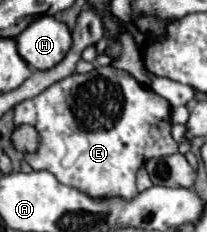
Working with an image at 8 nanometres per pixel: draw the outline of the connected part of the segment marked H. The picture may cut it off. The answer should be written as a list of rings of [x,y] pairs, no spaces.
[[[41,16],[27,26],[17,38],[19,56],[37,70],[57,66],[71,48],[69,28],[53,16]]]

